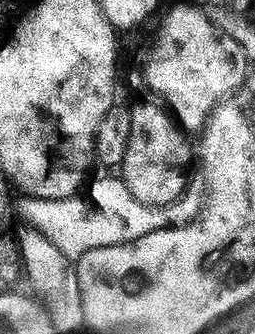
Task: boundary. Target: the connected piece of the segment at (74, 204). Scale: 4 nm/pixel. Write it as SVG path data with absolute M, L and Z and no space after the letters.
M104 175L96 182L93 180L79 195L47 201L46 199L21 200L18 213L29 226L36 228L54 245L63 255L71 259L85 257L90 251L102 247L118 247L132 245L151 233L163 229L170 229L177 225L189 225L194 221L202 208L202 197L198 192L185 192L173 205L155 209L149 205L138 203L134 195L126 187L126 183L119 176Z

